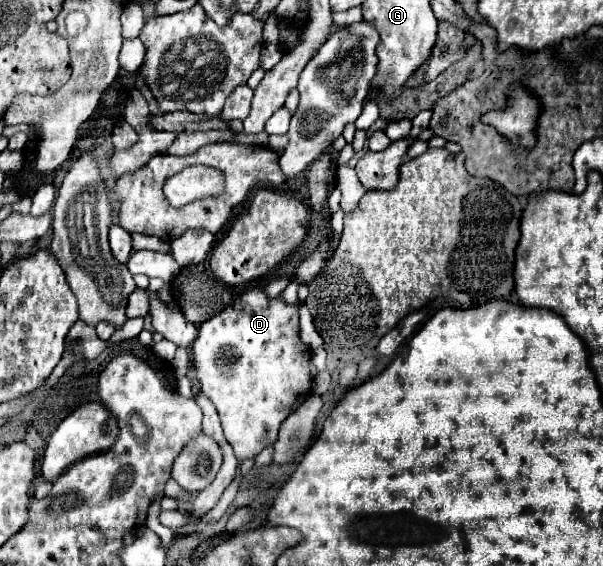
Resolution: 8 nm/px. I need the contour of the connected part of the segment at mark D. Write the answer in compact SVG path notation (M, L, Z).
M260 288L244 292L232 306L200 324L198 338L192 344L192 364L196 368L202 392L212 400L220 414L224 436L234 448L238 460L252 458L266 446L274 444L280 424L312 392L310 348L304 346L298 334L298 308L286 304L280 296L272 300L266 298Z

